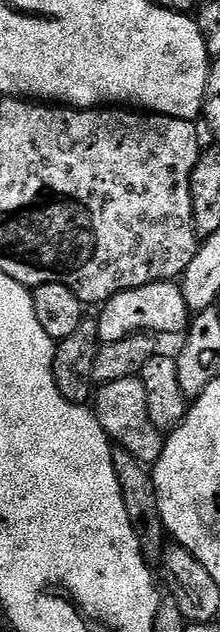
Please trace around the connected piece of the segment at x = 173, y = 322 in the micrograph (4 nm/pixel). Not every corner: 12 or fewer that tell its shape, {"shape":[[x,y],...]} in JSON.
{"shape":[[176,281],[111,296],[95,318],[102,343],[177,334],[191,311]]}

